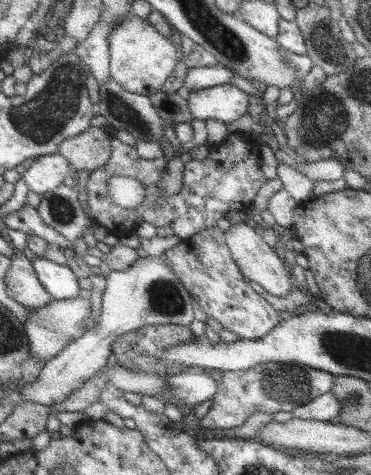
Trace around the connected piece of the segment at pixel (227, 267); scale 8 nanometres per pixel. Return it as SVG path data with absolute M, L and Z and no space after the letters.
M211 226L164 252L166 265L177 275L192 296L197 311L217 320L241 340L255 340L271 332L279 324L279 311L247 283L226 245L224 231Z

